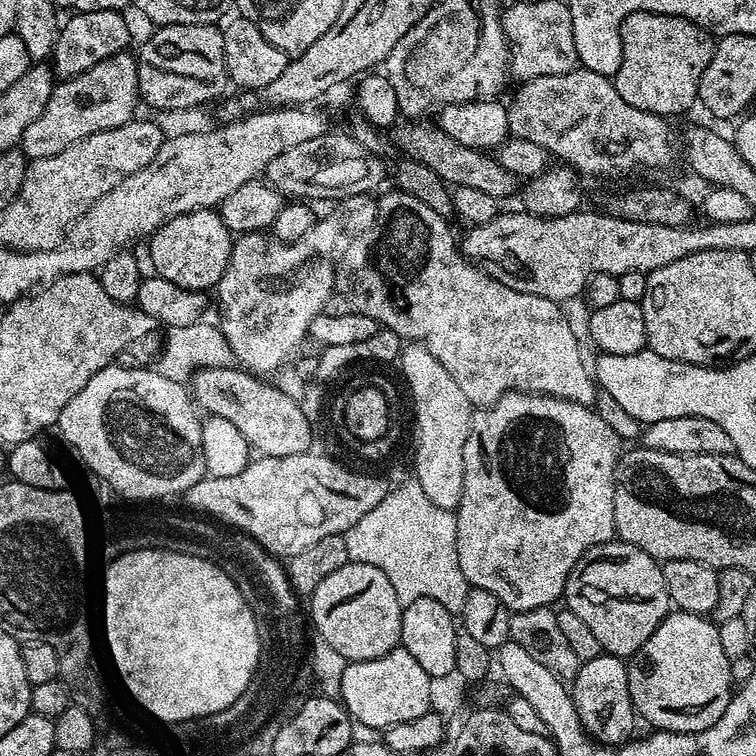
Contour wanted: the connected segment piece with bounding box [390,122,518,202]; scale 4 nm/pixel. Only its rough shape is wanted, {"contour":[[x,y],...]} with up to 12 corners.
{"contour":[[397,122],[393,149],[449,186],[501,202],[518,178],[435,123]]}

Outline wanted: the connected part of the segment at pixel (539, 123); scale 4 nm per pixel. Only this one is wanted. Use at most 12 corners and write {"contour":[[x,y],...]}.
{"contour":[[577,68],[525,80],[509,133],[581,175],[664,168],[671,123]]}

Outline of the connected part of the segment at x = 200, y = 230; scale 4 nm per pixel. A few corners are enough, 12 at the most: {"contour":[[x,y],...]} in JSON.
{"contour":[[219,211],[175,216],[147,241],[151,271],[215,289],[233,233]]}

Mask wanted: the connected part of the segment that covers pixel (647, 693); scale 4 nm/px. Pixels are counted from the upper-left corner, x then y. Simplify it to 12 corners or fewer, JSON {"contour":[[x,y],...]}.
{"contour":[[669,611],[627,665],[637,717],[714,726],[734,695],[719,627]]}

